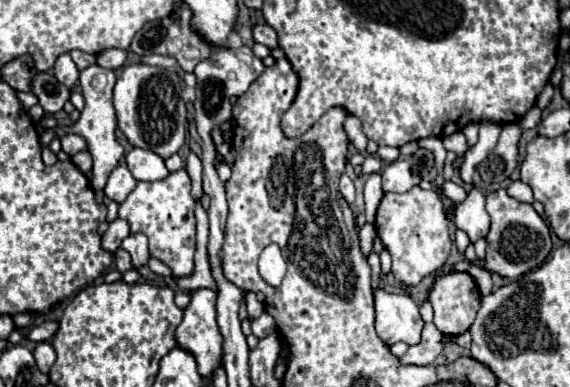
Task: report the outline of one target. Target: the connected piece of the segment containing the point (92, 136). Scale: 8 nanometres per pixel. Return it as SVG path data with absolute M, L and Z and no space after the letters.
M89 66L81 72L81 88L83 88L83 96L85 96L85 108L81 112L81 118L69 126L69 128L55 128L57 134L65 134L65 132L75 132L81 134L87 144L89 144L89 152L93 156L93 178L91 178L91 186L95 190L103 190L105 182L111 174L111 170L119 164L119 160L123 158L125 150L123 146L117 142L115 138L115 128L117 128L117 118L115 118L115 108L113 108L113 86L117 82L117 76L113 70L101 68L101 66Z

